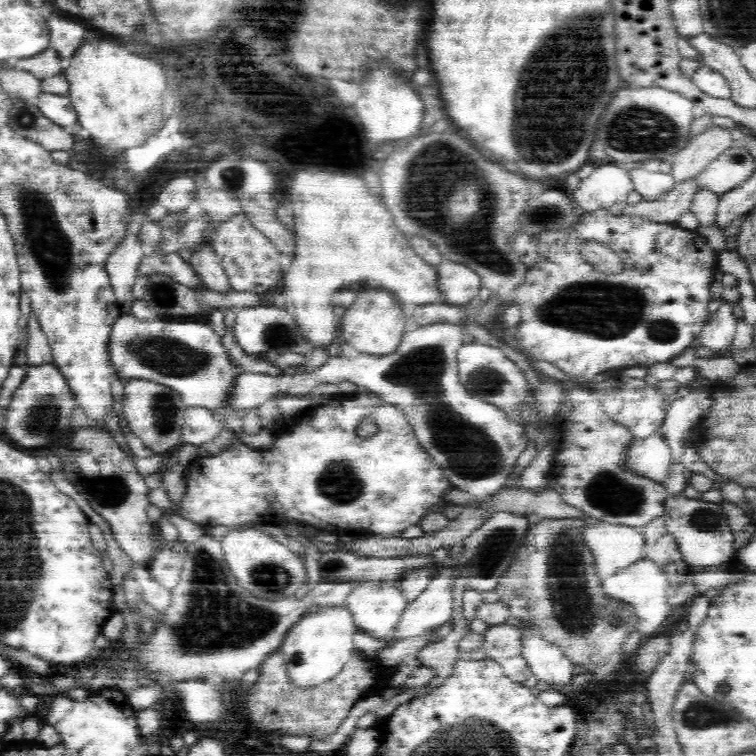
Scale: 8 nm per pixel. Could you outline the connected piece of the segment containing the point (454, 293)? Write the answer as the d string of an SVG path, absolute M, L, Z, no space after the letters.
M443 260L435 267L439 291L443 300L450 304L466 305L477 298L481 288L481 277L467 266Z

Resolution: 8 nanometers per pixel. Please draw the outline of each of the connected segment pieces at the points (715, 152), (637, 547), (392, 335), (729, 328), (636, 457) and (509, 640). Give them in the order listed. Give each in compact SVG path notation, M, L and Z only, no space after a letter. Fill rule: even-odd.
M716 125L692 137L690 142L671 159L671 175L675 183L692 179L724 150L734 146L730 131Z
M602 521L589 523L582 530L582 537L584 537L584 543L588 545L590 553L594 555L596 573L598 573L598 577L600 577L602 582L611 577L615 572L629 567L635 560L644 557L644 548L648 544L645 536L636 527L610 524Z
M366 288L347 308L340 325L345 342L353 346L358 353L376 356L389 355L401 343L403 334L406 332L404 324L406 324L407 316L407 309L392 291L386 289L368 290Z
M723 303L717 311L710 314L708 322L704 325L703 331L700 334L700 346L706 346L713 352L713 356L728 355L732 350L733 338L736 334L738 318L735 316L735 311L732 306Z
M660 433L634 438L625 452L625 467L638 476L663 483L673 462L670 445Z
M505 623L490 626L484 634L483 643L487 658L500 663L510 680L529 689L539 681L523 658L524 643L516 626Z

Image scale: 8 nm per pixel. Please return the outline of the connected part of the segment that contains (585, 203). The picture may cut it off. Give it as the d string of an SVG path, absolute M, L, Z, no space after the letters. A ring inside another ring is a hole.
M610 161L594 167L594 172L579 183L576 190L568 192L571 201L584 212L609 209L615 202L626 202L634 190L625 165Z

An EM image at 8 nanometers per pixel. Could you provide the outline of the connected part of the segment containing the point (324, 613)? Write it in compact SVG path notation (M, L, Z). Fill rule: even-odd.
M346 605L317 608L306 613L286 634L281 652L287 664L288 676L294 684L320 684L333 679L351 659L355 650L352 636L359 632L354 617Z

